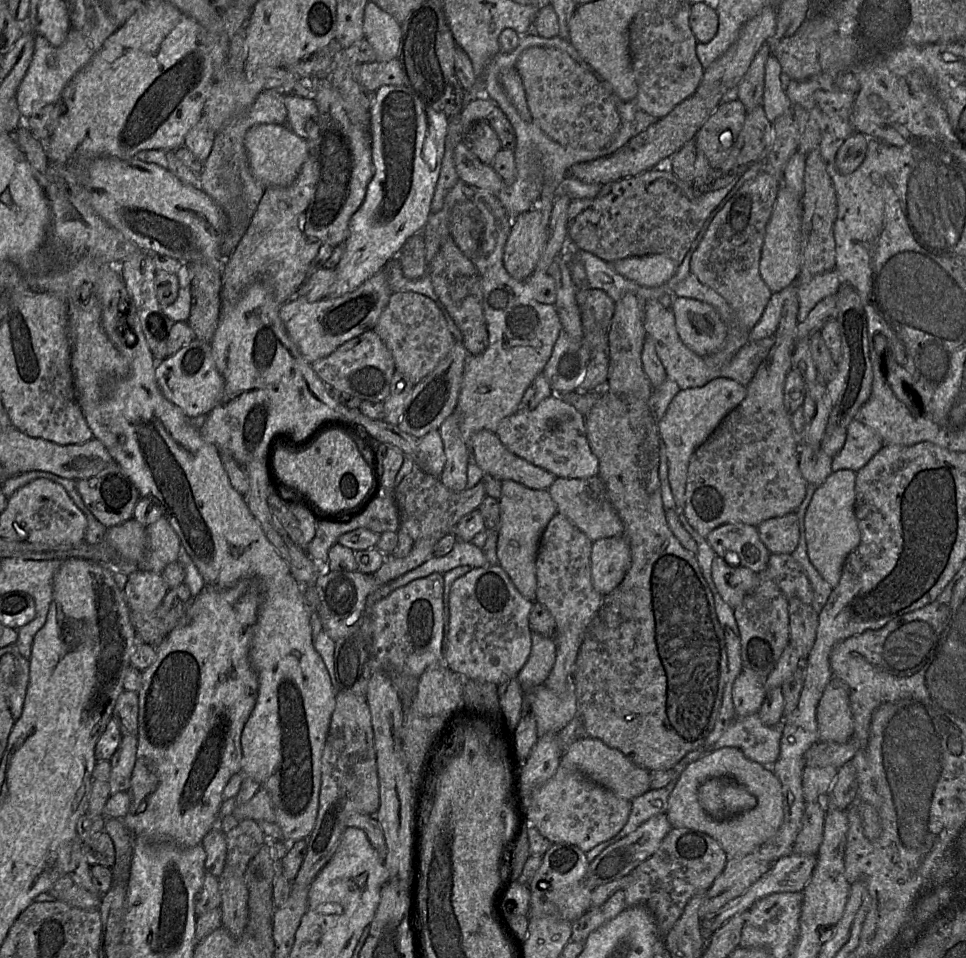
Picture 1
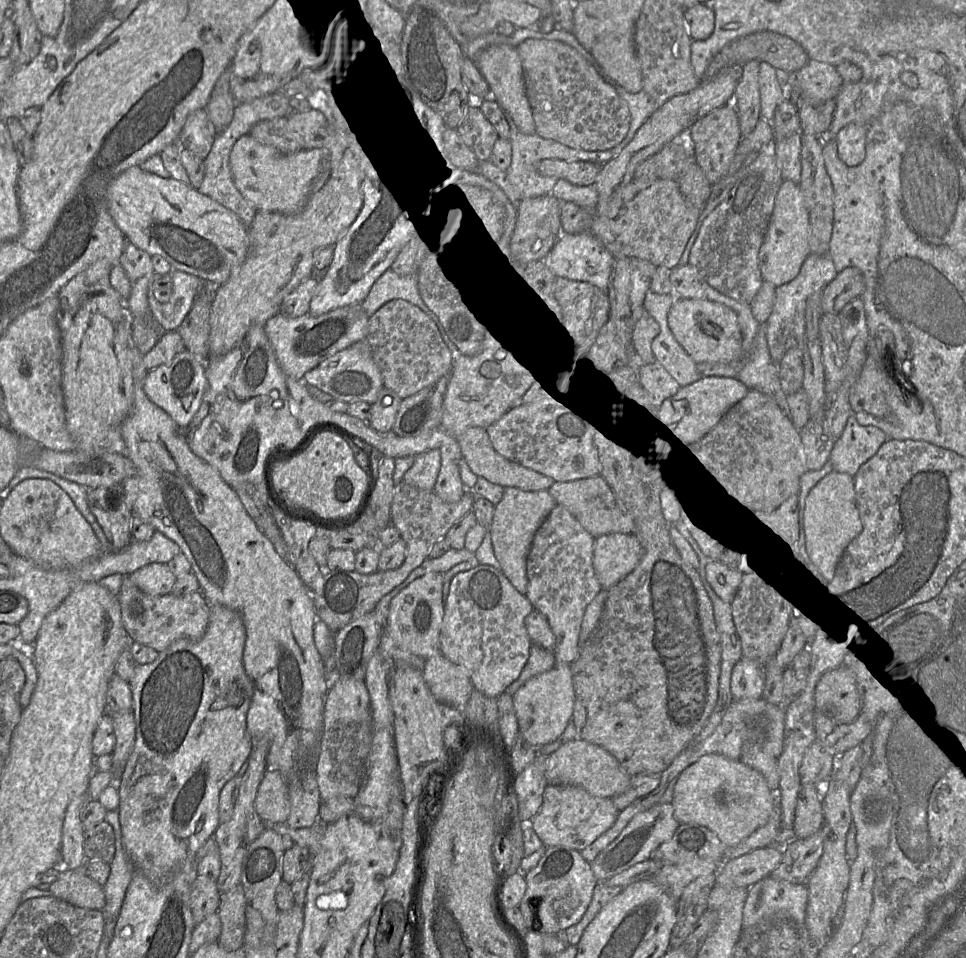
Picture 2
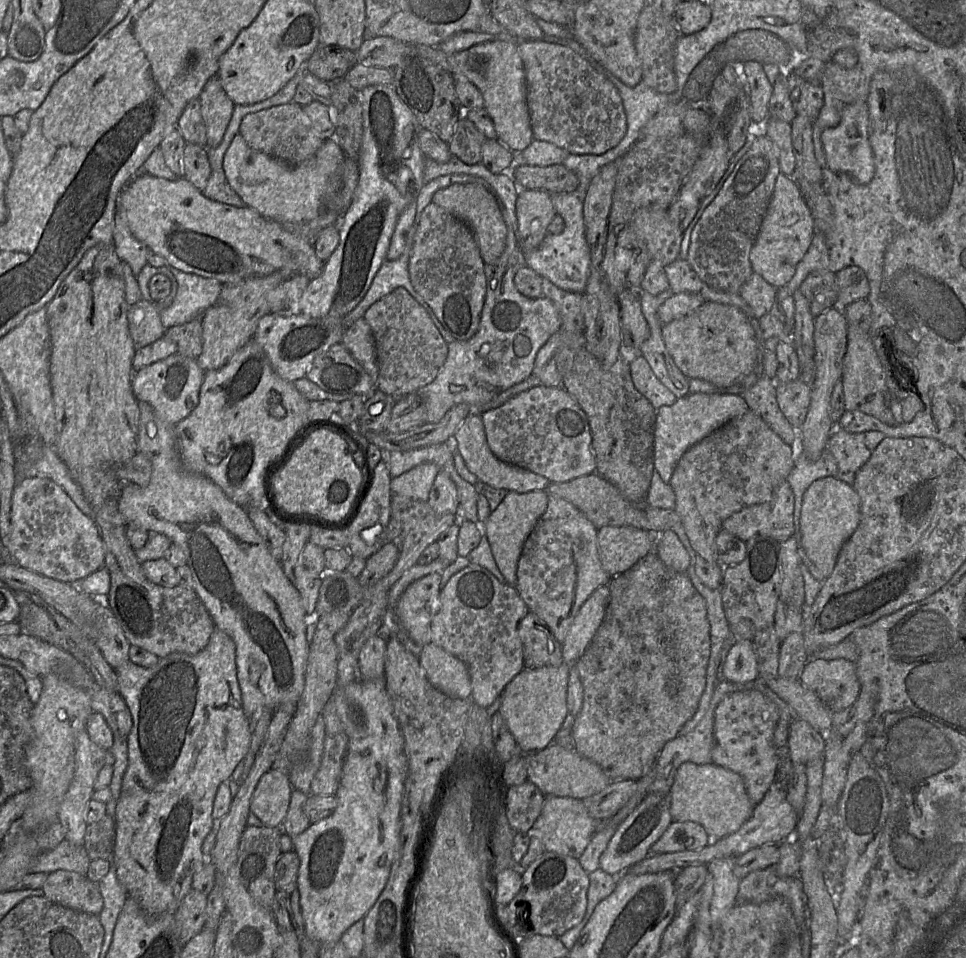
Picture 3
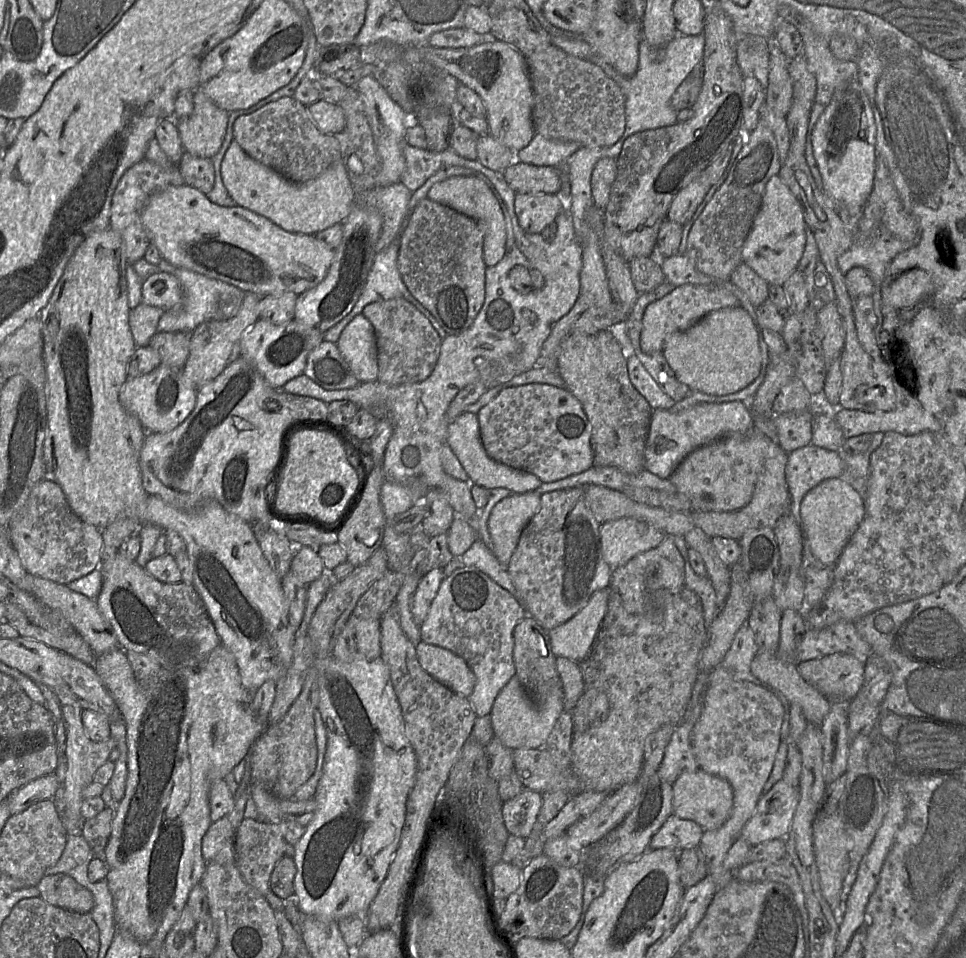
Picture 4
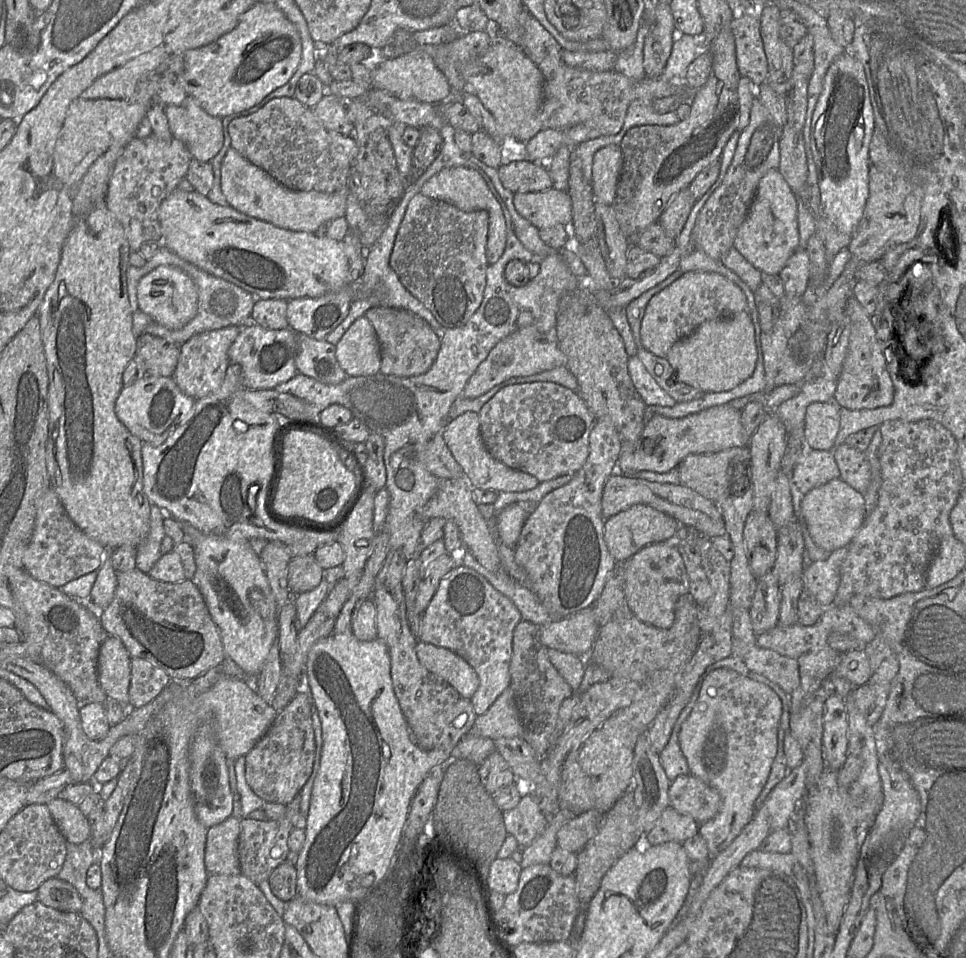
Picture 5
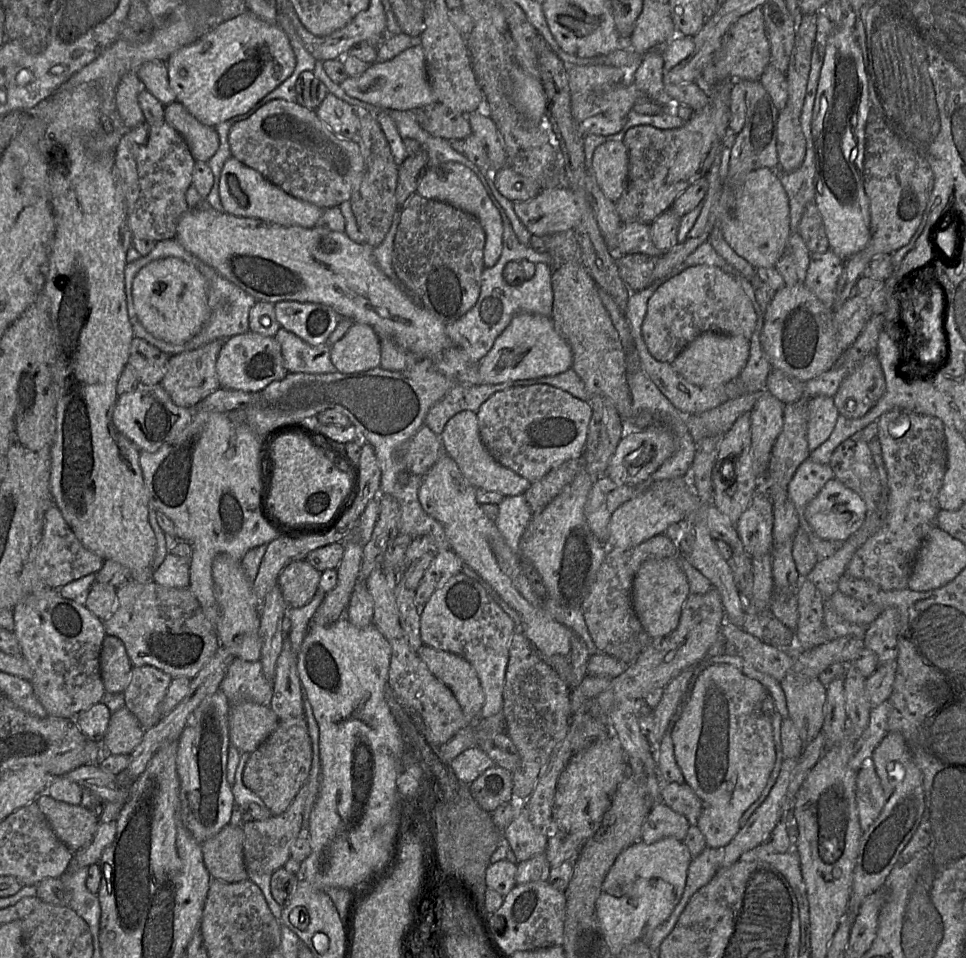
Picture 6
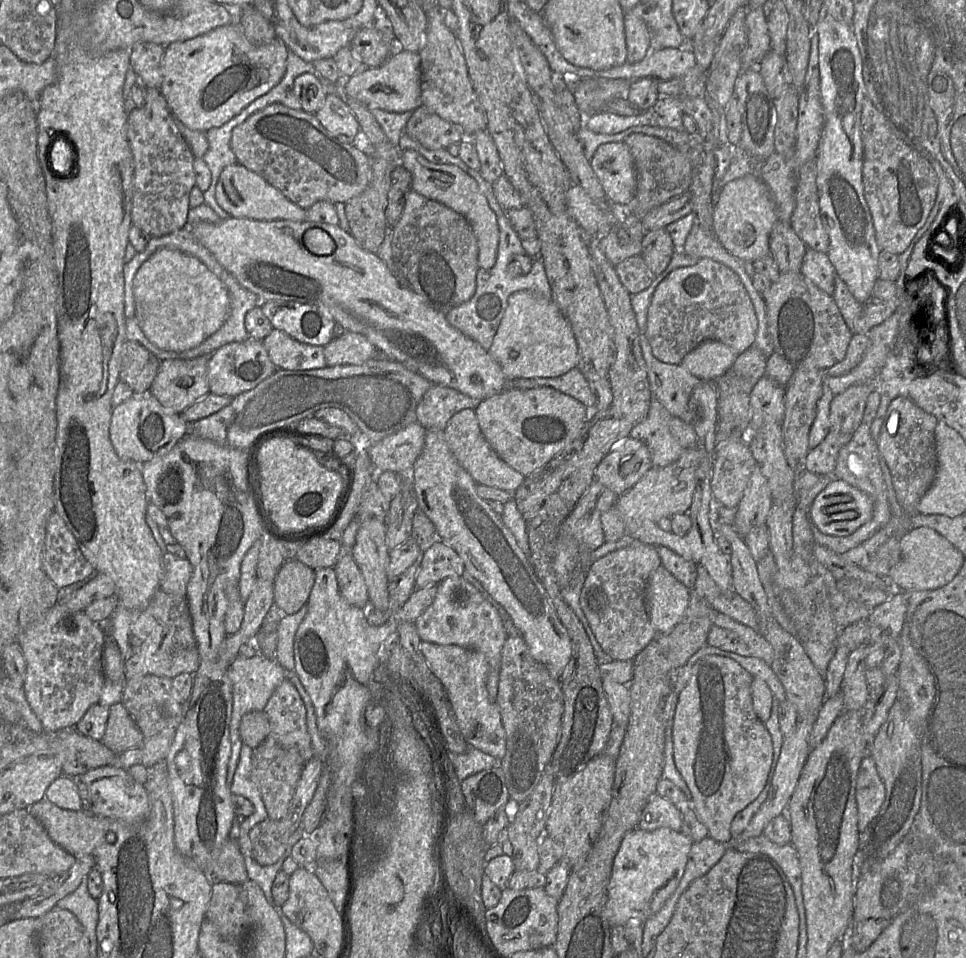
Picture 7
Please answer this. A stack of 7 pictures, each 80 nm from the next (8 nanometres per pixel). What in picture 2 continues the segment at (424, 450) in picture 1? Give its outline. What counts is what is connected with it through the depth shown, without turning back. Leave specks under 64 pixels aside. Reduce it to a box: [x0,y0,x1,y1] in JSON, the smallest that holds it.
[402,448,441,491]

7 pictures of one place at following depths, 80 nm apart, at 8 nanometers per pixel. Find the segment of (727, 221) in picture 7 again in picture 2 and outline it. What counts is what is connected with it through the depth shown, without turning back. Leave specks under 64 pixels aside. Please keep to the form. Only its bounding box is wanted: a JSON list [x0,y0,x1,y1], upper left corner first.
[758,180,810,289]

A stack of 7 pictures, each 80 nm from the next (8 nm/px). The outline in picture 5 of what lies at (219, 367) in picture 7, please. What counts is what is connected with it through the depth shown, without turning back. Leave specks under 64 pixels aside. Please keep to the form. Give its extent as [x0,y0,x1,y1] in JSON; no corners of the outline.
[228,322,298,389]

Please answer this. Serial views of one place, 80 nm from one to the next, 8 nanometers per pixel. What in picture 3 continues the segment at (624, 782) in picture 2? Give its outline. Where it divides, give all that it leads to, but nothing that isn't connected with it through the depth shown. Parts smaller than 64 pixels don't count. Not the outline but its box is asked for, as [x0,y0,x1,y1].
[527,743,612,799]

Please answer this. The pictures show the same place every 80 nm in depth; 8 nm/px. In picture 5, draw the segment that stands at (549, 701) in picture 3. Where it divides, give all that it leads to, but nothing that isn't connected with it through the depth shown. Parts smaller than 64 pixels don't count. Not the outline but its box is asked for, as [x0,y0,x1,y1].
[467,687,522,740]

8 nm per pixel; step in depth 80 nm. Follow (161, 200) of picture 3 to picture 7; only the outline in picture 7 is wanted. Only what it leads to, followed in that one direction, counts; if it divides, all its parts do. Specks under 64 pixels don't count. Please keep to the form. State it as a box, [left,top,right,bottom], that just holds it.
[189,217,510,400]

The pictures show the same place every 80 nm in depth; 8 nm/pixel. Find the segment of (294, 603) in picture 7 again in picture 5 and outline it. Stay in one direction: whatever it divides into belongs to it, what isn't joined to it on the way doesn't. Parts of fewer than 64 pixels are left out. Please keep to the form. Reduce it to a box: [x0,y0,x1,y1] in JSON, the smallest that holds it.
[287,555,323,596]

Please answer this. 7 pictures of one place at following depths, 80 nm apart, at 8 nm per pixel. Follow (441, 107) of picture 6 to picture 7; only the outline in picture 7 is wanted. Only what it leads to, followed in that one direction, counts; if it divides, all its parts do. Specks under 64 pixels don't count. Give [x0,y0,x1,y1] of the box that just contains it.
[404,105,467,149]

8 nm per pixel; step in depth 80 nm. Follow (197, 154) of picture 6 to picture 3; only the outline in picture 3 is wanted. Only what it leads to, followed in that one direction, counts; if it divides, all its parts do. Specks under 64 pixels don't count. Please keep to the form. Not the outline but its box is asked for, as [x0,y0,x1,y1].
[198,76,235,148]

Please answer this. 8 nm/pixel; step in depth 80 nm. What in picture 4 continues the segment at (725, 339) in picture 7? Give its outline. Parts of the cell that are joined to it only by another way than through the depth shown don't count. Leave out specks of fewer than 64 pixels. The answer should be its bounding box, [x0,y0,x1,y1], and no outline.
[641,284,739,353]

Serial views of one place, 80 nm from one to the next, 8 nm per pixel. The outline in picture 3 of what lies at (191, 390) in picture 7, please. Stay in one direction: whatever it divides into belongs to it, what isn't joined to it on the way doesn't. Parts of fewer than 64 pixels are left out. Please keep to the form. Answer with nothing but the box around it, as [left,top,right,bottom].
[196,272,285,371]

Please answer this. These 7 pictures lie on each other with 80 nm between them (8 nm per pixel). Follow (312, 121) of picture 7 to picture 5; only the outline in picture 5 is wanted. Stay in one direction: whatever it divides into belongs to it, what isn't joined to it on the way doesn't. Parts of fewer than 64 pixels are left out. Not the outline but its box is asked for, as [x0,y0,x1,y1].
[228,97,358,193]

